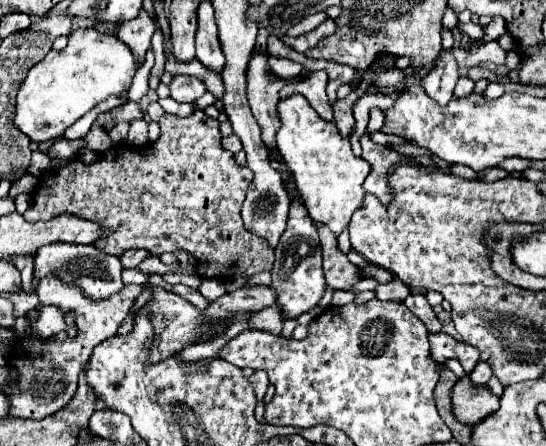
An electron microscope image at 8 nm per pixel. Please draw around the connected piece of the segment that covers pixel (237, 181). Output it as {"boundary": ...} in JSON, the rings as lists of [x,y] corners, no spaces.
{"boundary":[[[159,103],[149,105],[149,117],[159,123],[161,137],[151,143],[153,153],[139,153],[135,147],[111,147],[93,165],[83,165],[79,159],[61,167],[55,177],[39,181],[31,207],[23,217],[31,223],[49,221],[57,215],[69,213],[75,217],[91,219],[107,231],[99,243],[93,243],[107,255],[121,257],[129,249],[145,249],[149,255],[163,255],[185,251],[197,261],[197,275],[203,279],[227,281],[235,275],[255,275],[273,267],[271,247],[249,233],[241,221],[241,205],[253,179],[249,167],[235,163],[233,153],[221,147],[219,121],[207,117],[203,111],[195,111],[189,117],[165,113]]]}

